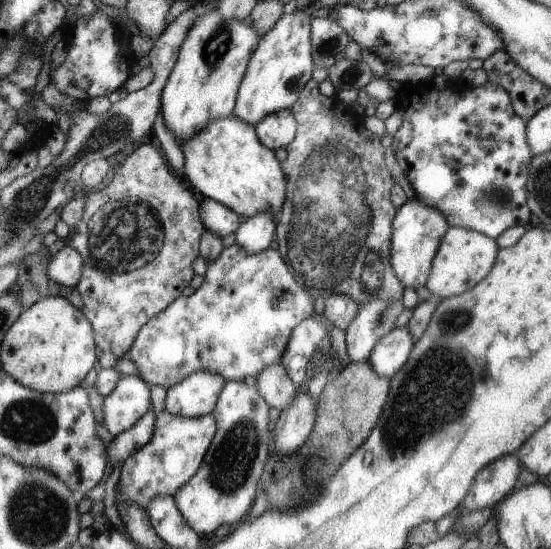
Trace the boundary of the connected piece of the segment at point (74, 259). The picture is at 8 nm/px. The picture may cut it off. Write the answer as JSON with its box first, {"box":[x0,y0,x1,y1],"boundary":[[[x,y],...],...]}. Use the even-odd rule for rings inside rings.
{"box":[48,245,84,287],"boundary":[[[65,245],[53,254],[48,262],[49,278],[62,286],[76,287],[80,283],[84,270],[84,258],[74,247]]]}

